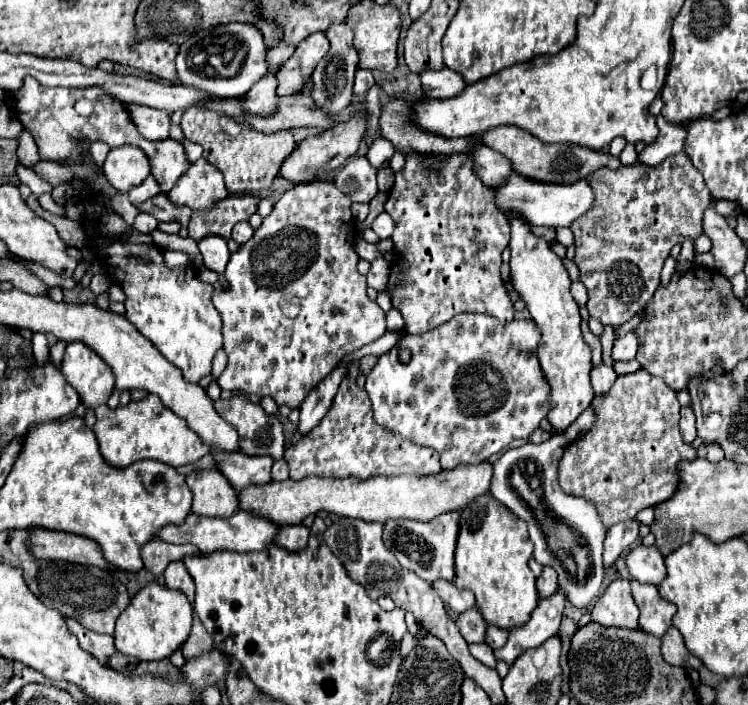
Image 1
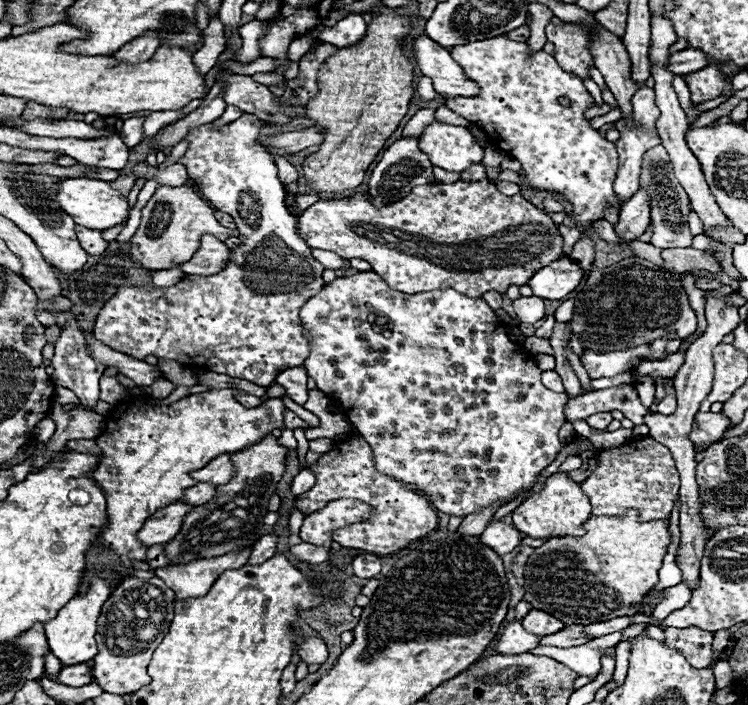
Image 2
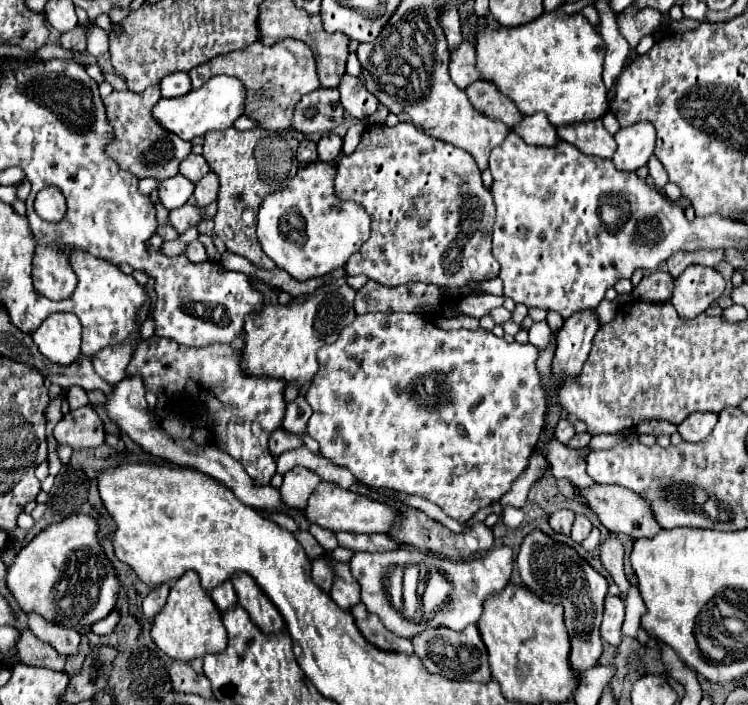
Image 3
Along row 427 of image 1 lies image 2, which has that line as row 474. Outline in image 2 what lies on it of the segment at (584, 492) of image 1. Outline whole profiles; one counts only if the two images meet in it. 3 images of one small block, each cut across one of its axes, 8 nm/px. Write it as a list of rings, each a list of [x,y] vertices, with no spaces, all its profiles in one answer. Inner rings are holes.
[[[650,436],[632,438],[624,446],[608,448],[598,454],[596,472],[580,482],[592,504],[592,516],[624,516],[628,510],[638,510],[638,520],[664,520],[670,516],[678,496],[680,480],[666,446],[660,446]]]

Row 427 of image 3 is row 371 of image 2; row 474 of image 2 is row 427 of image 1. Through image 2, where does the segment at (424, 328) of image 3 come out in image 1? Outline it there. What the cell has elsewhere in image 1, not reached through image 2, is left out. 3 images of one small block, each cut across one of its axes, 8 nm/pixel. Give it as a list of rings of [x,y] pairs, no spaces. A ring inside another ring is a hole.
[[[480,314],[454,316],[420,336],[406,334],[398,346],[380,356],[378,364],[366,376],[366,392],[372,402],[374,418],[380,426],[408,436],[416,444],[434,448],[440,454],[444,470],[454,470],[462,464],[480,464],[508,448],[514,440],[526,440],[550,410],[548,382],[540,372],[536,356],[538,344],[540,330],[532,320],[498,324],[492,316]]]

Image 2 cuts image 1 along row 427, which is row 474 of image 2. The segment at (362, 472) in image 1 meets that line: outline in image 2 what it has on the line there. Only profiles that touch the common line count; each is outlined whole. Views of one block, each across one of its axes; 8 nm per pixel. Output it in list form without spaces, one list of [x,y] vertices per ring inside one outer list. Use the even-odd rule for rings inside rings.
[[[352,434],[350,438],[342,442],[334,442],[332,450],[326,452],[314,466],[310,466],[310,470],[316,474],[316,484],[308,492],[296,498],[296,506],[302,514],[316,512],[318,508],[326,506],[330,500],[336,500],[336,498],[364,500],[376,510],[376,514],[372,516],[372,522],[346,526],[344,530],[336,530],[336,534],[332,534],[334,540],[340,542],[344,548],[356,548],[370,554],[386,556],[434,532],[438,526],[436,510],[430,506],[424,494],[410,490],[400,480],[380,474],[374,468],[370,446],[358,434]]]

